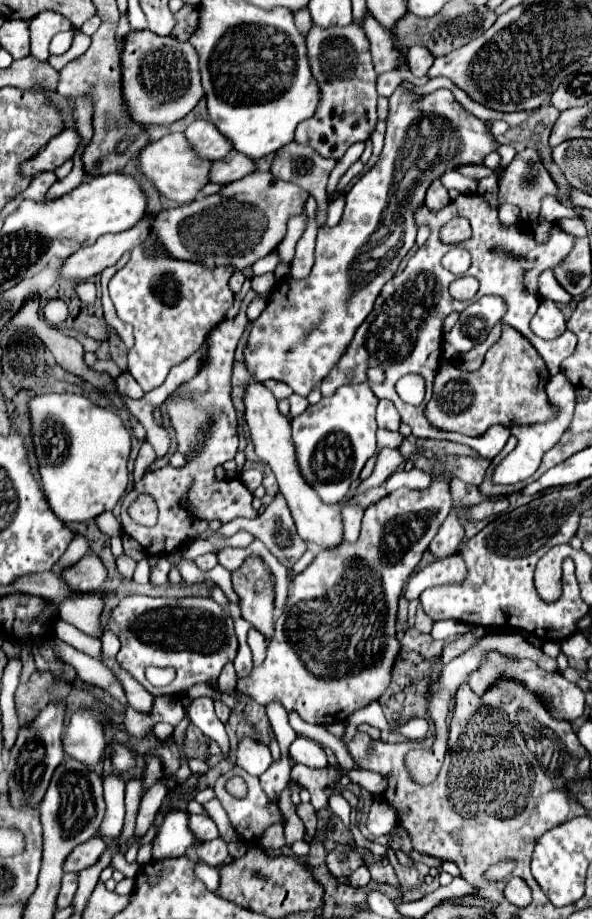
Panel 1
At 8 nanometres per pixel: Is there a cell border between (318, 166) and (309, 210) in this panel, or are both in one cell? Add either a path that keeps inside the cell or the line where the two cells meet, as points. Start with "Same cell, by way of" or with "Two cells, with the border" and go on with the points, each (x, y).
Two cells, with the border (309, 196), (316, 198), (319, 207), (319, 213), (317, 214), (317, 222), (319, 222), (319, 226)

